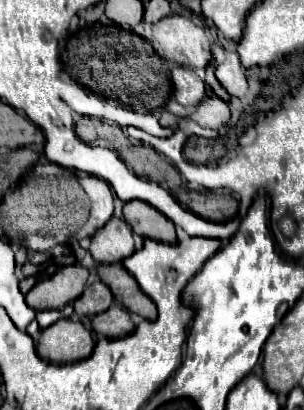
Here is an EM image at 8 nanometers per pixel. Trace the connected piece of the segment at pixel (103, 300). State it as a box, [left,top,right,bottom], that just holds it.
[74,280,114,316]

